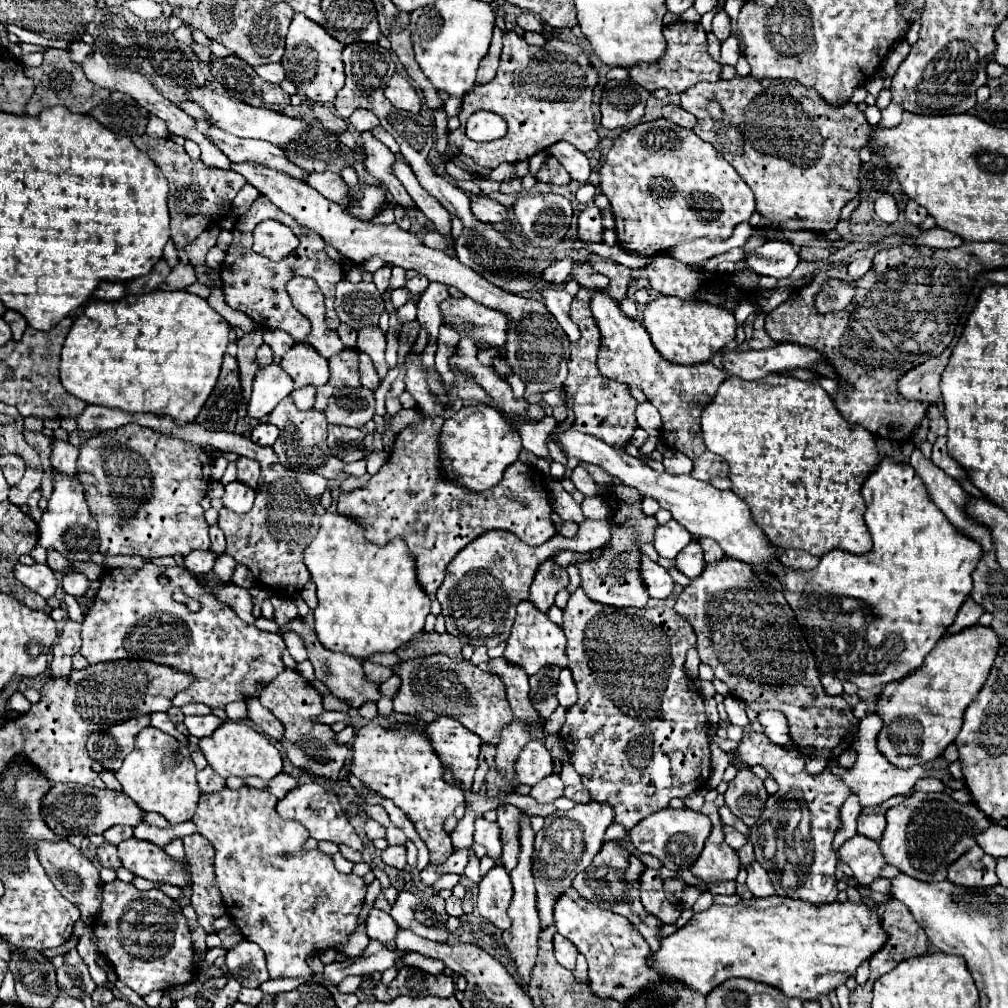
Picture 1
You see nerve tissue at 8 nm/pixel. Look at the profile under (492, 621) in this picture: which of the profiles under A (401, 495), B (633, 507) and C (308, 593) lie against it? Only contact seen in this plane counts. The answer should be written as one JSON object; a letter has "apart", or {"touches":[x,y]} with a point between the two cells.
{"A":{"touches":[490,531]},"B":{"touches":[611,535]},"C":"apart"}

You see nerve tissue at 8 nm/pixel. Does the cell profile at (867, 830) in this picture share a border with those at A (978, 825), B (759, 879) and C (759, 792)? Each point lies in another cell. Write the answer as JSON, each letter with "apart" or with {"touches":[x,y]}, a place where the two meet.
{"A":{"touches":[884,828]},"B":"apart","C":"apart"}

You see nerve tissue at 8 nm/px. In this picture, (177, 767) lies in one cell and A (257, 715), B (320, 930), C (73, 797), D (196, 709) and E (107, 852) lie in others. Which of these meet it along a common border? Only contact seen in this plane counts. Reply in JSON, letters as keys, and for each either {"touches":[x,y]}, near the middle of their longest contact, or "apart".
{"A":"apart","B":{"touches":[196,807]},"C":{"touches":[134,801]},"D":"apart","E":"apart"}

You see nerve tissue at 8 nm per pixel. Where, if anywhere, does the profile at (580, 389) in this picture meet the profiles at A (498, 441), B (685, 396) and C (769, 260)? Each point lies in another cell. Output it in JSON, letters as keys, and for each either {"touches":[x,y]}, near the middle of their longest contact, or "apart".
{"A":"apart","B":{"touches":[599,344]},"C":"apart"}

